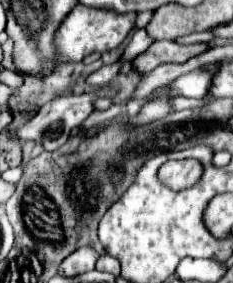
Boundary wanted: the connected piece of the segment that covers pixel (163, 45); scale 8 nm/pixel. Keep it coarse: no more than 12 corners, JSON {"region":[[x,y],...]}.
{"region":[[159,40],[135,58],[141,72],[167,62],[187,62],[205,52],[207,42],[179,46]]}

